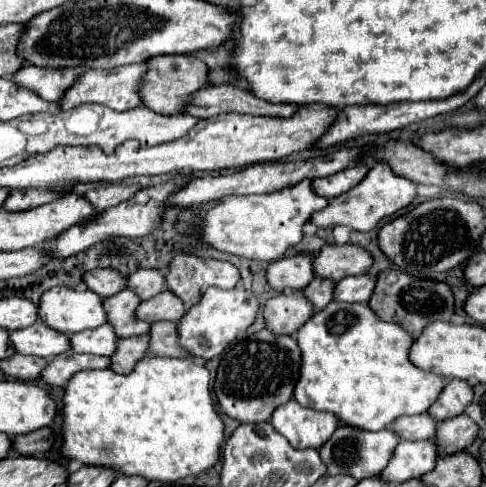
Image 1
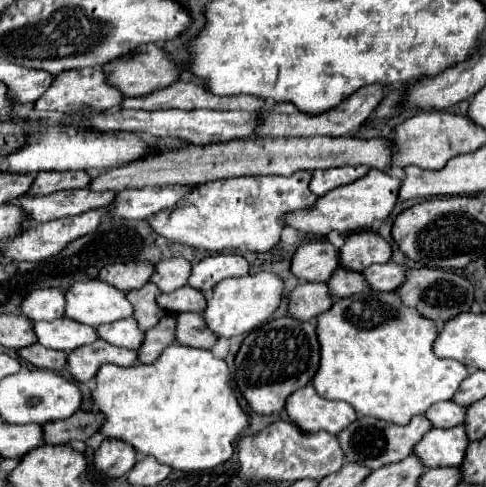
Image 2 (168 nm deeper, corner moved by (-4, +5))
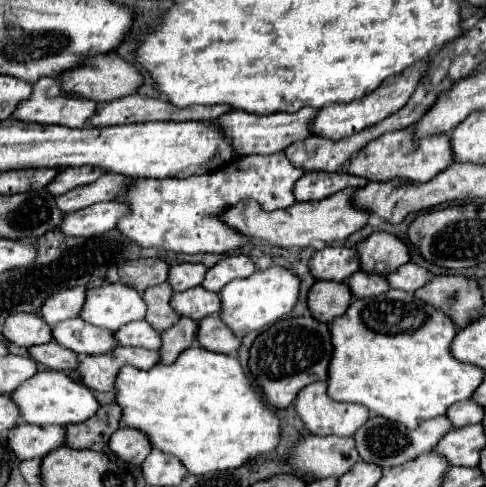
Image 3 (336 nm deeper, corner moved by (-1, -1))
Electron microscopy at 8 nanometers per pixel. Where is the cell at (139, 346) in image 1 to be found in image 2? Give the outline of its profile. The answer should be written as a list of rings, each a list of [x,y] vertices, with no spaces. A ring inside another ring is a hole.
[[[167,314],[159,320],[157,326],[145,332],[145,342],[139,348],[139,362],[149,364],[155,362],[161,352],[175,342],[175,326],[177,326],[177,316]]]

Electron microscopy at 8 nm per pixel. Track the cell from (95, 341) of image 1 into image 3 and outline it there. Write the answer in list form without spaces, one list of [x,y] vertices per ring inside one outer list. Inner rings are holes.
[[[146,320],[130,322],[124,328],[116,330],[116,340],[120,340],[120,346],[140,346],[148,350],[160,348],[160,332],[152,330]]]

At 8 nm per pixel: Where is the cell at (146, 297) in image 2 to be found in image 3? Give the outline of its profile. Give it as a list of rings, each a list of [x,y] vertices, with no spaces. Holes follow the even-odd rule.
[[[168,282],[164,284],[158,284],[158,286],[152,286],[148,290],[144,290],[144,302],[148,306],[148,312],[146,312],[146,320],[148,324],[152,324],[152,328],[156,328],[158,332],[164,332],[166,328],[170,328],[178,318],[180,314],[176,314],[172,308],[170,308],[170,296],[172,296],[172,288]]]

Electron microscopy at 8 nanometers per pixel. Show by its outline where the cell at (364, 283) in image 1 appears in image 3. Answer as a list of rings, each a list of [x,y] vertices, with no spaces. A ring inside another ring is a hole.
[[[408,262],[404,266],[400,266],[396,272],[390,272],[386,276],[390,288],[396,290],[406,290],[406,292],[414,292],[416,288],[422,288],[428,280],[430,280],[430,272]]]

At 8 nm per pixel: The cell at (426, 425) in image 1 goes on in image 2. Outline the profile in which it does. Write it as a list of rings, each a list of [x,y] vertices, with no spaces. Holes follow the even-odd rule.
[[[451,400],[451,402],[439,402],[439,406],[431,406],[431,410],[427,410],[425,416],[433,422],[435,428],[451,428],[465,422],[465,412],[467,408]]]

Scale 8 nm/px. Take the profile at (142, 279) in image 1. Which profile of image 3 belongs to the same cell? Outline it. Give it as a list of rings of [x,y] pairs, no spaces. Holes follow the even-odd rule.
[[[176,264],[170,266],[168,272],[168,284],[172,286],[174,292],[184,292],[192,286],[198,286],[204,280],[206,274],[206,266],[202,264]]]

